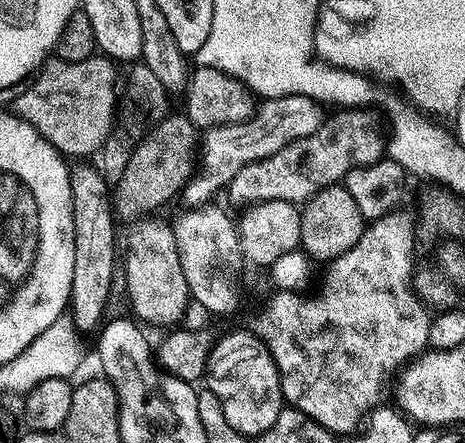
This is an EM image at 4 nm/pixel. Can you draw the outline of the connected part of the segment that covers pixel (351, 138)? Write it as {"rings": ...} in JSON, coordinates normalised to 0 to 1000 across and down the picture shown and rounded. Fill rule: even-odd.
{"rings":[[[783,242],[716,253],[723,257],[699,269],[675,305],[658,305],[658,314],[606,332],[606,341],[589,341],[589,350],[520,377],[490,415],[492,458],[523,467],[555,465],[574,454],[652,458],[684,431],[738,411],[753,386],[819,361],[830,345],[830,309],[817,302],[806,269],[791,253]]]}

